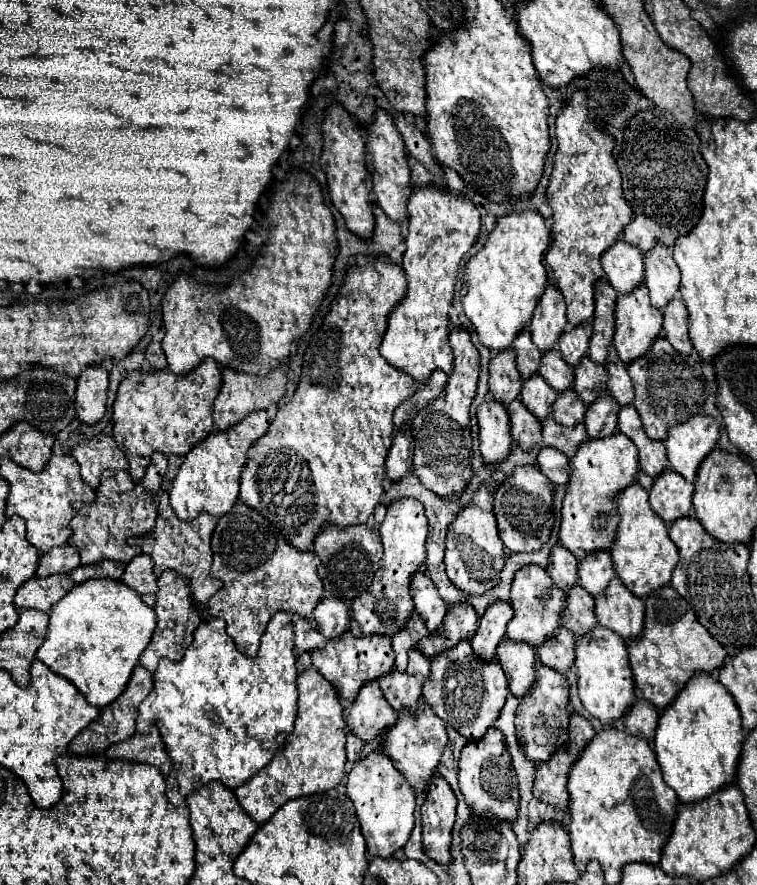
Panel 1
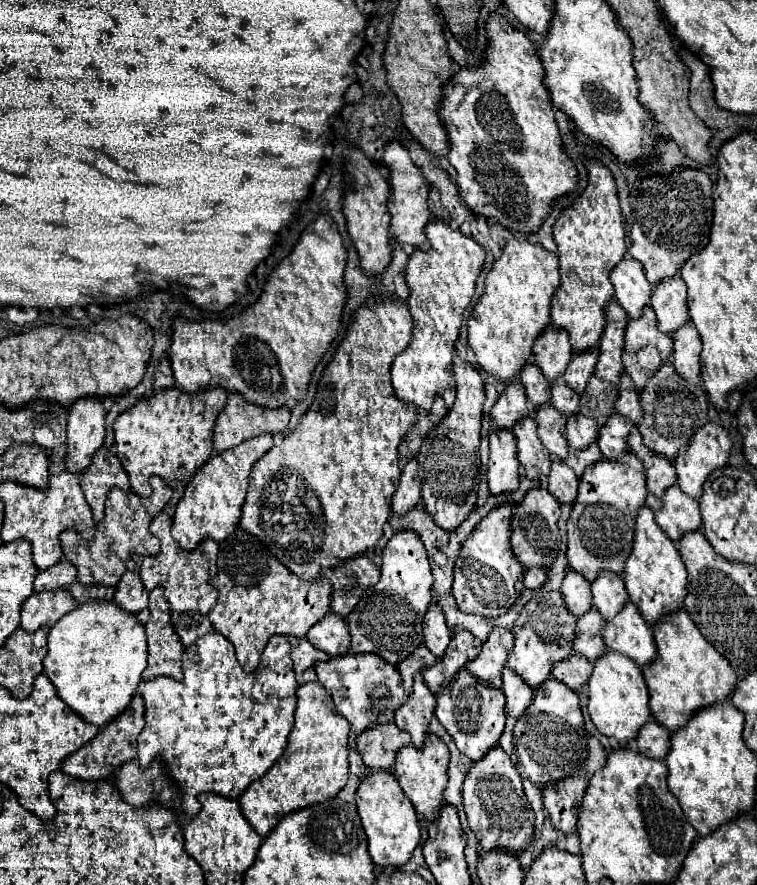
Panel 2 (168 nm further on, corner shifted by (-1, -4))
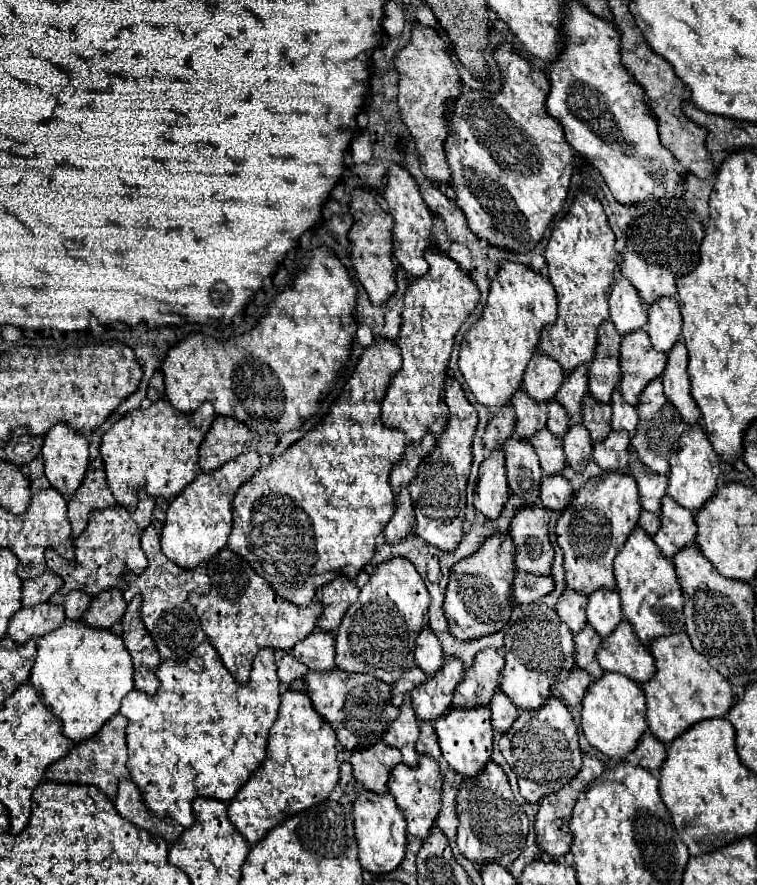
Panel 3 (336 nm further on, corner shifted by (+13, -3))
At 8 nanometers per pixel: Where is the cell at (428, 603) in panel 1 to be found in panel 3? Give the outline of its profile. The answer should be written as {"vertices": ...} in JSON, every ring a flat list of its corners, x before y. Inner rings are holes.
{"vertices":[[425,627,415,641,415,663,429,675,437,673,437,669,443,665,443,653,441,653,441,643,437,637,433,637,433,631]]}

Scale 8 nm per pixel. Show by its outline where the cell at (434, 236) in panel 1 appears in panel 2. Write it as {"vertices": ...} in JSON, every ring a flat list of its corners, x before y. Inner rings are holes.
{"vertices":[[441,220,429,222,427,238,431,248,427,252,415,250,405,272,411,292,407,304,413,316,413,338,405,354,399,354,391,368,395,396,425,414,431,412,431,404,437,396,441,396,447,406,455,402,455,378,451,370,455,342,463,324,463,312,471,304,477,276,485,264,485,250,473,238,445,226]]}

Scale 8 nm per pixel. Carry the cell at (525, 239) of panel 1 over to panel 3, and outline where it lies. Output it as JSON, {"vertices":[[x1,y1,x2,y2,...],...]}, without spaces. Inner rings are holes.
{"vertices":[[501,261,497,275,491,279,485,309,475,325,467,331,459,349,459,369,475,395,477,403,503,407,523,381,525,367,537,349,541,329,557,317,557,293,551,281,515,261]]}

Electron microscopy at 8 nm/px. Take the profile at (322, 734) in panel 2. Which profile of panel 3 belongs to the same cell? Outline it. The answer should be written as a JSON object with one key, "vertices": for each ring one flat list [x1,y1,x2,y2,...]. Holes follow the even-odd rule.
{"vertices":[[289,689,281,695,279,717,271,727,263,765,227,803,229,821,251,845,255,845,281,821,325,801,337,781,337,739,331,725,319,717,307,693]]}

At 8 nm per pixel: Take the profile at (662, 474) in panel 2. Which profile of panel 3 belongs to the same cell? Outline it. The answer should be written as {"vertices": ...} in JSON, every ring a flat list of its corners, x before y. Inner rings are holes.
{"vertices":[[629,447,629,473,635,477,641,495,641,507,651,513,661,513,661,499,667,495,667,477,661,477,645,465,637,457,637,451]]}

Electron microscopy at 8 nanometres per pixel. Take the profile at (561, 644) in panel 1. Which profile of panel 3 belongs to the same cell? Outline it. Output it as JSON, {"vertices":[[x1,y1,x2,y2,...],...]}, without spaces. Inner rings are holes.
{"vertices":[[575,667,573,673,569,673,569,677,565,681,559,681,557,685,553,685,553,695,557,699,561,699,563,705,567,705,569,709,573,709,575,705,581,703,587,685,591,683,589,673,585,673,583,669]]}

